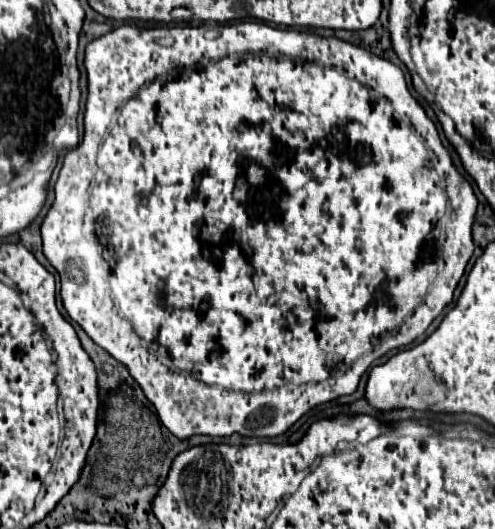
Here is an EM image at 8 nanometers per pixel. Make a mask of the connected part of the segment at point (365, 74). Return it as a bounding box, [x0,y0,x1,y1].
[41,22,479,440]

